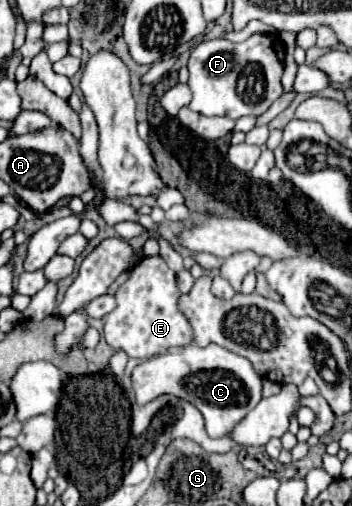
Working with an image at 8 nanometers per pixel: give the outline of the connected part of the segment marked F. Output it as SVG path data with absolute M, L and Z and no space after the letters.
M254 33L242 43L232 43L228 39L214 39L214 41L202 41L194 47L190 59L188 59L188 87L192 89L192 101L190 109L200 115L226 115L232 119L238 119L242 115L262 115L268 111L268 107L282 95L282 69L284 69L284 45L276 35L266 33Z

